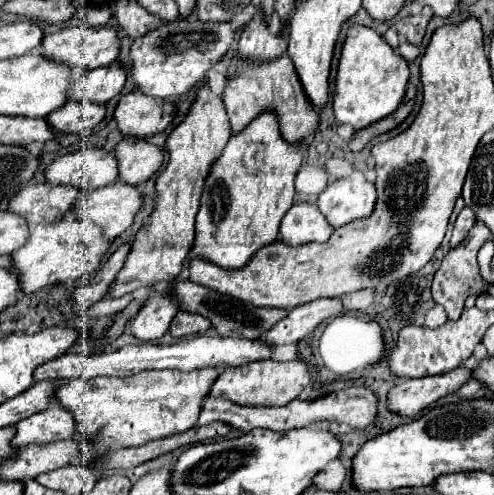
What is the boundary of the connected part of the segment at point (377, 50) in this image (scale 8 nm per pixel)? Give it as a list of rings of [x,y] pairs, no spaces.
[[[357,26],[357,34],[347,36],[339,72],[337,72],[337,96],[333,100],[335,120],[339,124],[351,124],[357,130],[391,116],[403,102],[409,82],[407,62],[393,50],[377,32],[365,26]]]

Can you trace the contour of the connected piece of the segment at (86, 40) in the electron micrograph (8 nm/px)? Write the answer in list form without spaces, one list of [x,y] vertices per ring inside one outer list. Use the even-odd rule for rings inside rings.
[[[85,24],[73,26],[57,34],[49,34],[41,42],[43,56],[51,56],[53,60],[61,60],[71,68],[83,68],[83,70],[95,70],[99,66],[111,64],[119,56],[119,50],[121,50],[121,38],[119,38],[119,30],[113,26],[97,26],[97,28]]]

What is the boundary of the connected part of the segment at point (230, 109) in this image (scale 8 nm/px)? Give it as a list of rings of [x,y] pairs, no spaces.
[[[281,56],[277,60],[271,60],[269,64],[261,64],[261,68],[245,68],[245,70],[247,72],[241,72],[237,80],[229,80],[223,92],[223,104],[231,120],[233,134],[239,134],[241,130],[245,130],[249,122],[255,120],[259,114],[273,112],[279,120],[279,130],[285,142],[299,144],[299,142],[305,142],[309,136],[315,136],[319,128],[319,114],[305,100],[305,92],[301,88],[301,82],[297,80],[297,74],[289,56]]]

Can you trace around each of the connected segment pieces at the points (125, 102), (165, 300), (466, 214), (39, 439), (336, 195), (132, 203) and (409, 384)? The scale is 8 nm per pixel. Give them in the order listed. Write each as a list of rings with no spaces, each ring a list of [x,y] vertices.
[[[135,90],[119,100],[115,120],[123,136],[147,138],[163,132],[175,118],[177,106],[173,102],[145,96]]]
[[[157,284],[157,288],[147,288],[149,300],[131,322],[131,334],[137,340],[151,342],[161,338],[167,332],[173,316],[177,314],[177,304],[173,304],[169,296],[161,296],[165,288],[169,288],[169,284]]]
[[[463,208],[461,214],[459,214],[457,220],[455,220],[455,226],[453,226],[453,236],[451,236],[451,246],[453,246],[453,248],[463,242],[463,238],[469,234],[469,230],[473,228],[475,222],[477,222],[477,220],[475,220],[471,208]]]
[[[49,406],[17,424],[17,434],[11,440],[13,448],[23,448],[29,444],[49,444],[57,440],[73,438],[73,416],[65,408]]]
[[[363,172],[333,180],[317,198],[317,208],[333,228],[345,226],[349,220],[365,218],[375,206],[375,186],[365,180]]]
[[[115,180],[95,192],[77,200],[73,208],[75,218],[91,218],[99,224],[111,240],[131,228],[135,216],[143,206],[143,192],[139,186]]]
[[[459,366],[441,376],[427,376],[421,380],[399,380],[387,394],[387,408],[393,414],[415,418],[429,404],[459,390],[471,376],[471,370]]]

